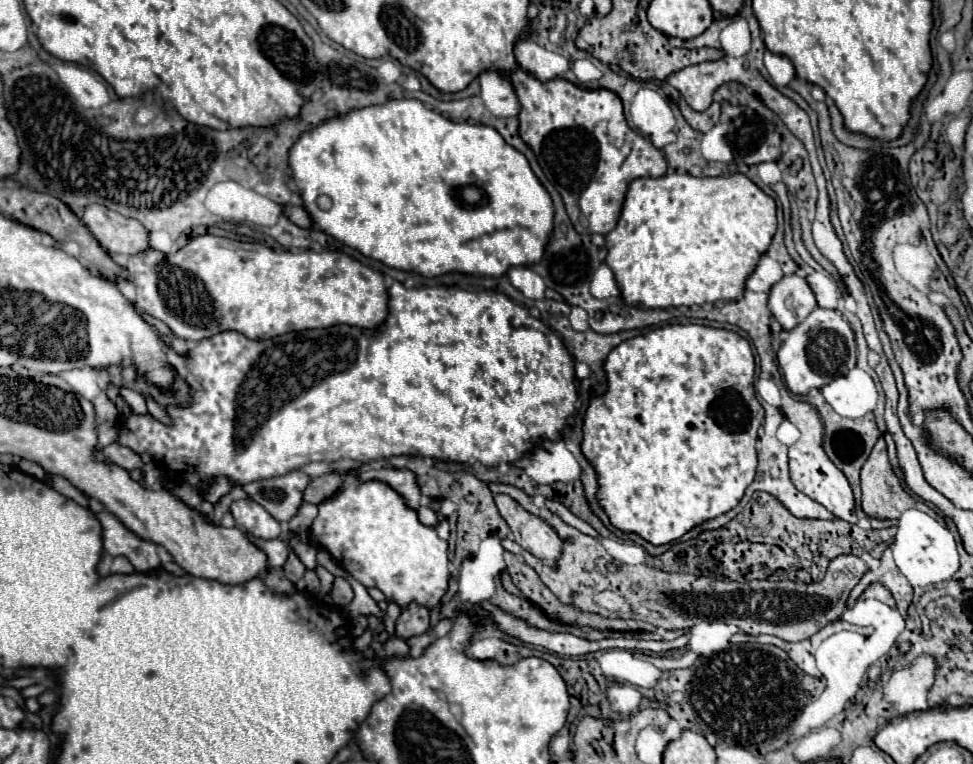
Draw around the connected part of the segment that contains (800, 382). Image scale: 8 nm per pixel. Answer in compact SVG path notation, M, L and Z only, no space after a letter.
M815 308L801 324L797 324L789 338L781 344L777 352L779 368L785 376L785 384L793 394L805 396L809 390L821 390L831 380L845 376L857 362L857 344L855 334L851 332L849 324L837 310Z

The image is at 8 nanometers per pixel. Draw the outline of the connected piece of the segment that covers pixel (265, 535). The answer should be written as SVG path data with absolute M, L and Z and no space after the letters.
M235 500L231 504L231 514L235 524L255 538L273 540L281 536L281 524L253 500Z

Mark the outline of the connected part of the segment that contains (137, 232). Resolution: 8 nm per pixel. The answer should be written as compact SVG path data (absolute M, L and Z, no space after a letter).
M105 206L85 208L83 222L109 254L137 254L149 248L147 230L139 220L125 218Z

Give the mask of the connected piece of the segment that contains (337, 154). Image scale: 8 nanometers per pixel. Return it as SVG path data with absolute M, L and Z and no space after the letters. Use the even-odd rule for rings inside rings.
M387 100L381 106L365 106L357 108L353 112L347 112L345 116L335 116L323 120L319 126L315 126L309 132L303 132L297 142L289 148L289 168L293 174L293 180L299 186L301 200L305 210L309 212L311 220L333 238L345 242L351 248L357 248L363 256L375 258L391 268L403 270L403 272L415 272L421 276L441 276L447 272L463 272L463 274L483 274L483 276L501 276L511 266L529 266L541 260L543 250L549 242L549 236L553 232L553 202L549 192L541 186L541 182L535 178L527 158L517 152L513 146L509 146L501 134L495 128L483 126L483 124L467 124L467 122L453 122L429 108L423 106L419 100ZM319 194L327 194L333 200L331 210L323 212L317 208L315 198Z

